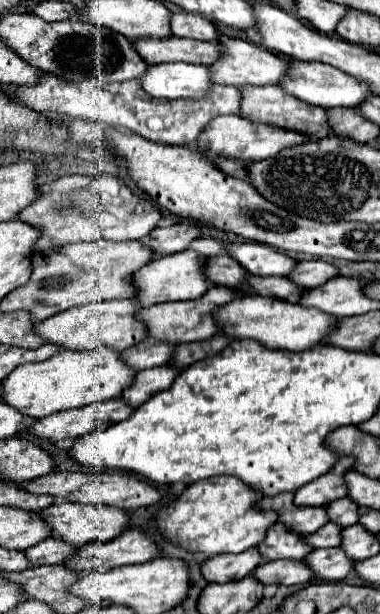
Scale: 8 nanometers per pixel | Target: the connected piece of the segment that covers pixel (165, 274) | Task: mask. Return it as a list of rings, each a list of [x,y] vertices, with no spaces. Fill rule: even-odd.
[[[189,249],[149,261],[149,265],[135,271],[135,275],[131,275],[129,279],[129,283],[135,285],[133,299],[137,301],[141,309],[145,309],[145,307],[165,303],[165,301],[185,301],[185,299],[201,297],[209,285],[203,275],[203,263],[205,263],[205,257]]]

